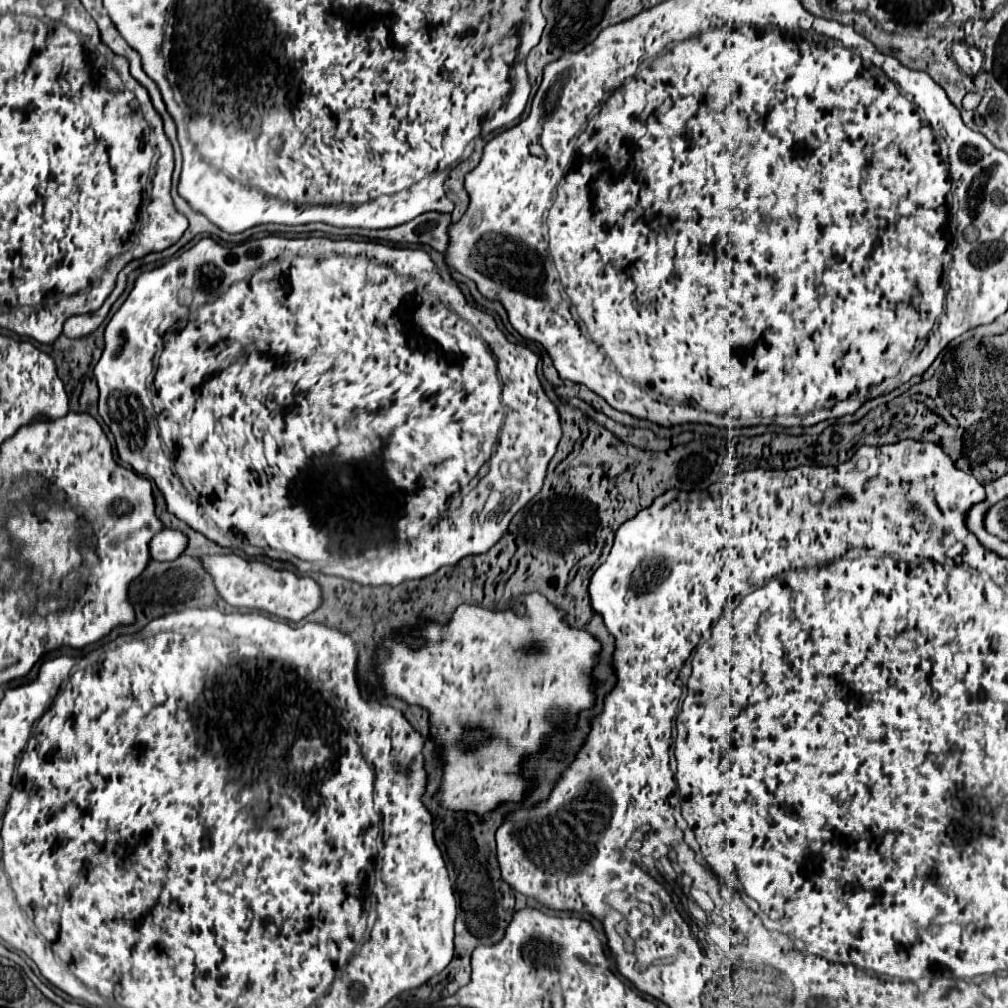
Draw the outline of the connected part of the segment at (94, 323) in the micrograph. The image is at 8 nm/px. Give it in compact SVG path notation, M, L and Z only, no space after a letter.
M111 302L101 306L97 312L91 312L85 316L71 316L63 326L63 334L67 338L83 338L91 334L105 320L105 316L109 314L109 308L111 308Z

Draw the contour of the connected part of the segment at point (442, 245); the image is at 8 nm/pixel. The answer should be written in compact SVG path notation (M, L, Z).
M425 212L403 226L395 226L391 230L361 230L357 236L365 236L369 240L389 240L395 244L427 244L437 252L447 250L447 226L451 224L449 214L433 214Z

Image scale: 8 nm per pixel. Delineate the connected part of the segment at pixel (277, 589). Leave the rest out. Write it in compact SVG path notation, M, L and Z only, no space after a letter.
M235 554L201 558L205 570L213 576L221 598L235 608L265 610L277 618L299 622L323 604L321 586L311 576L297 576L289 570L275 570L265 562L245 560Z

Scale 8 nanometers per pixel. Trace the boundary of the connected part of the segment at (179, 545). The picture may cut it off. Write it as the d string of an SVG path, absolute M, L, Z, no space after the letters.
M163 528L153 540L151 540L151 556L153 560L165 562L165 560L175 560L183 550L187 548L187 536L179 530L173 528Z

